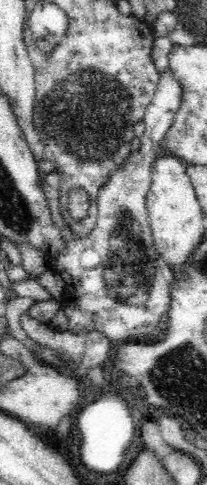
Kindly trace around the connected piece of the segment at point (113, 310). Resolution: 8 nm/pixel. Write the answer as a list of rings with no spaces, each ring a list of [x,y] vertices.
[[[168,66],[160,75],[156,94],[142,118],[145,131],[139,137],[140,148],[129,154],[128,160],[110,176],[108,184],[98,193],[98,220],[86,238],[75,238],[69,228],[71,221],[65,213],[59,211],[62,194],[57,174],[42,175],[40,185],[46,193],[50,215],[67,241],[63,247],[63,256],[58,257],[50,269],[60,273],[66,282],[67,290],[59,304],[68,318],[70,332],[78,334],[97,330],[113,339],[113,342],[119,342],[128,339],[128,336],[152,334],[170,308],[170,302],[173,301],[171,284],[155,248],[146,199],[153,164],[158,156],[156,150],[160,148],[160,142],[178,112],[181,98],[180,83]]]

